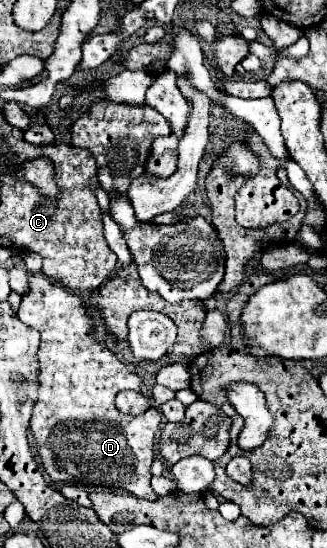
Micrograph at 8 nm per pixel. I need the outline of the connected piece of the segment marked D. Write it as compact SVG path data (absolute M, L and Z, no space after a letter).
M42 272L28 274L28 290L22 296L18 318L40 332L42 342L38 348L38 400L32 412L30 430L38 444L38 454L46 474L54 482L76 482L84 486L122 488L136 498L154 502L158 494L150 488L150 466L154 462L154 436L160 428L160 412L148 408L142 416L122 414L114 406L114 398L122 390L140 390L140 376L132 374L108 348L98 344L92 334L92 318L86 314L82 300L66 288L52 284Z

